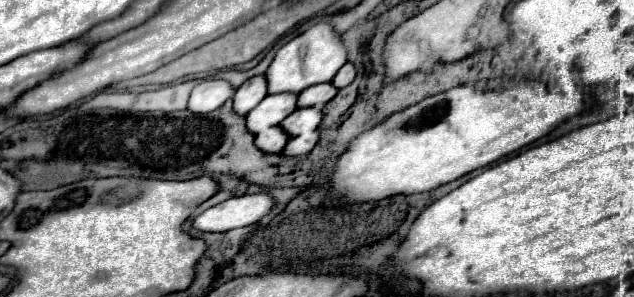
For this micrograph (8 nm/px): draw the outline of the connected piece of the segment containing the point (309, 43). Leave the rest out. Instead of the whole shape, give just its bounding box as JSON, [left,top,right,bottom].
[264,22,346,94]

